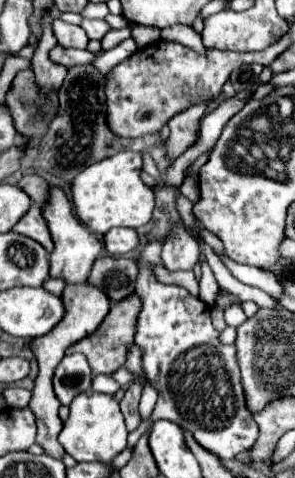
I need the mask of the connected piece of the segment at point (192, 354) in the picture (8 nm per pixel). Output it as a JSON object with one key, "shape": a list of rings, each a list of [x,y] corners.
{"shape":[[[151,239],[143,245],[137,259],[139,279],[135,285],[135,291],[143,301],[135,339],[139,339],[139,331],[145,331],[159,361],[159,377],[155,387],[159,391],[159,399],[149,421],[177,421],[177,425],[193,433],[199,445],[227,461],[241,451],[251,449],[259,437],[257,423],[245,407],[235,347],[219,343],[219,333],[211,325],[209,309],[201,299],[191,297],[187,289],[179,285],[165,285],[155,277],[153,269],[161,263],[161,247],[163,243],[159,239]]]}

